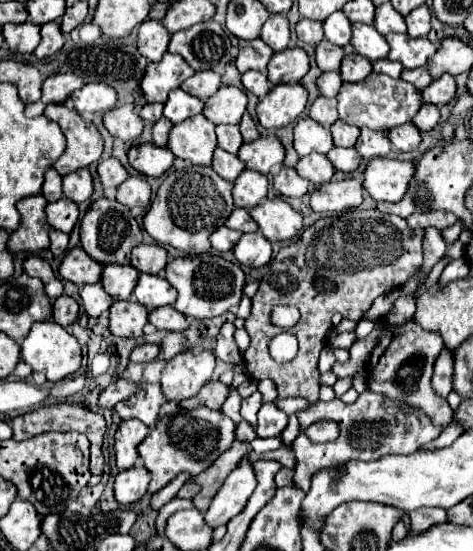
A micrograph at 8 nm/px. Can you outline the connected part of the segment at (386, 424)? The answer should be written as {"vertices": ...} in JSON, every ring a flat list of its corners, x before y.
{"vertices":[[363,392,353,404,345,404,341,400,331,402,315,402,307,410,297,414,301,430,305,430,311,422,321,418,331,418,339,422,339,438,329,444,313,444,311,440,293,440,293,452,297,456,297,468,295,468,295,486,307,492,311,484,311,476,319,472,321,468,341,468,343,464,351,460,379,460,387,454,413,454,419,450,419,446,435,440,441,434,441,428,435,428,425,414,419,414,419,410,407,408,399,402,387,400,375,392]]}

